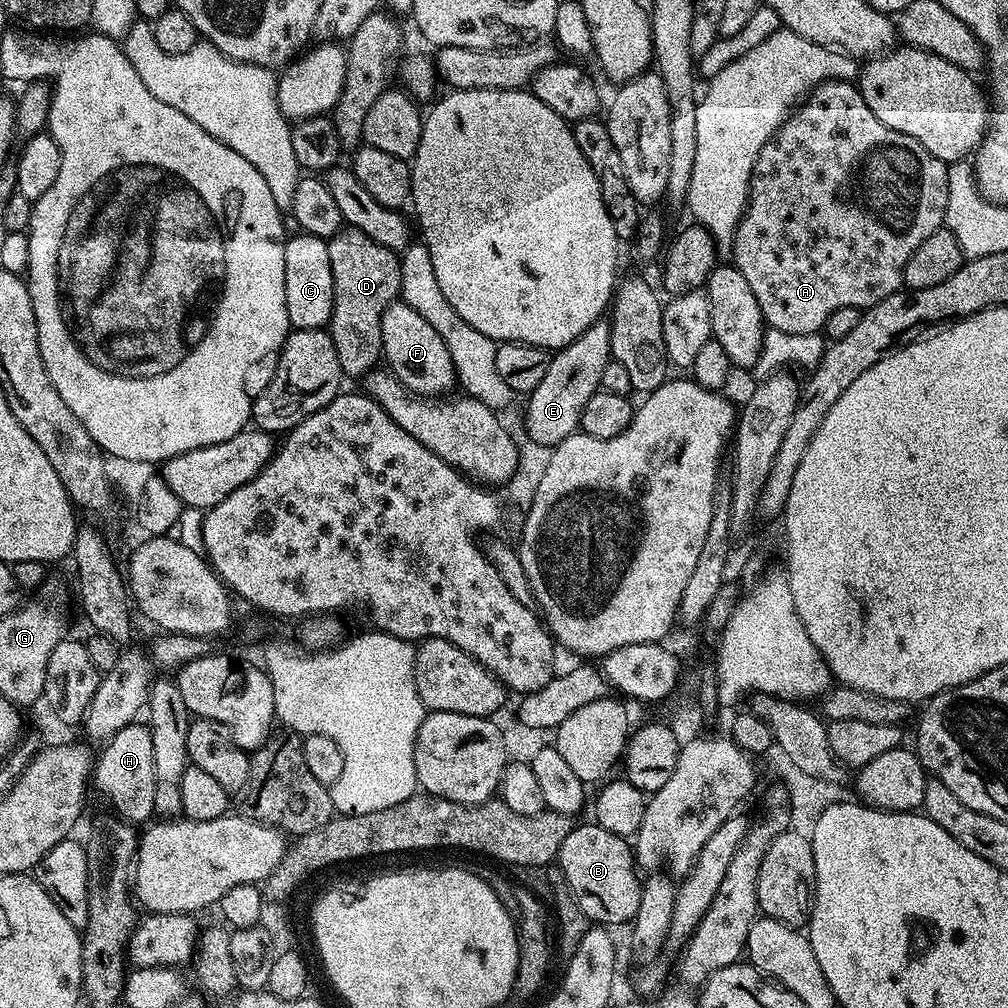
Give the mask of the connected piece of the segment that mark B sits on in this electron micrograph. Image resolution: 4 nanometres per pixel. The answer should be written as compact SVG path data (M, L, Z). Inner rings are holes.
M594 822L577 823L562 842L558 865L563 883L570 886L572 896L582 906L589 921L600 926L627 925L638 914L641 877L638 875L634 848L625 837L610 834Z

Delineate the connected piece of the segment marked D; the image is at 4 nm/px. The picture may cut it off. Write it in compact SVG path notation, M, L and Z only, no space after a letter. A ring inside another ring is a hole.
M341 227L328 240L330 270L334 274L334 306L330 331L334 350L338 350L338 366L345 377L363 378L381 363L382 314L400 294L400 256L366 238L362 230Z

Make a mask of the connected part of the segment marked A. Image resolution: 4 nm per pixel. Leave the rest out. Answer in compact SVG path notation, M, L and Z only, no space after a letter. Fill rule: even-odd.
M827 80L825 84L816 85L808 93L803 103L789 115L788 119L784 121L784 125L766 142L766 146L762 146L762 150L758 154L756 165L752 171L752 181L750 182L750 190L748 191L748 209L744 211L744 217L741 218L738 230L734 234L730 245L730 251L732 251L730 260L740 271L742 278L746 278L747 284L750 285L750 290L754 290L754 298L758 298L758 306L762 310L764 323L768 328L785 332L788 335L814 335L823 329L826 318L830 318L830 314L834 314L834 310L842 310L842 306L850 306L851 308L859 308L861 310L872 308L878 302L882 302L882 298L890 298L890 294L901 291L904 283L904 267L910 258L910 254L914 254L914 250L918 250L918 246L922 246L922 242L926 242L926 238L930 238L930 234L934 234L942 227L947 209L948 164L945 161L934 158L934 154L930 154L930 150L926 150L926 146L922 146L922 142L910 138L910 134L902 134L898 130L890 130L890 126L886 126L886 122L878 122L878 118L874 118L874 110L870 110L870 106L866 106L860 89L855 83L846 80Z

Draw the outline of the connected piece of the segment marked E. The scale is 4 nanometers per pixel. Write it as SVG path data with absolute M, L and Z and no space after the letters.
M607 319L596 320L577 340L553 355L541 384L526 396L528 409L524 412L524 428L534 443L555 446L579 429L582 410L586 410L586 402L601 391L602 374L612 359L610 332L611 323Z

